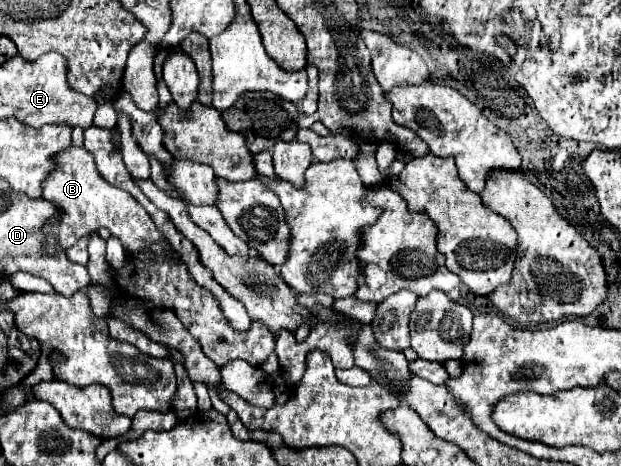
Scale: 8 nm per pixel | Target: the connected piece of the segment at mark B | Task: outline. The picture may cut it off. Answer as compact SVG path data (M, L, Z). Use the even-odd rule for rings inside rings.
M67 148L57 154L53 162L55 166L49 172L49 178L43 180L43 198L47 202L53 202L53 206L57 208L57 218L51 218L43 226L45 246L49 246L49 254L53 254L57 246L61 246L63 250L71 248L81 236L91 234L101 226L105 226L115 238L119 238L129 254L139 254L139 258L149 258L149 252L139 252L145 244L167 244L159 230L153 226L153 220L149 218L147 210L139 206L139 202L133 200L127 192L111 186L99 176L91 152L87 152L85 148Z

